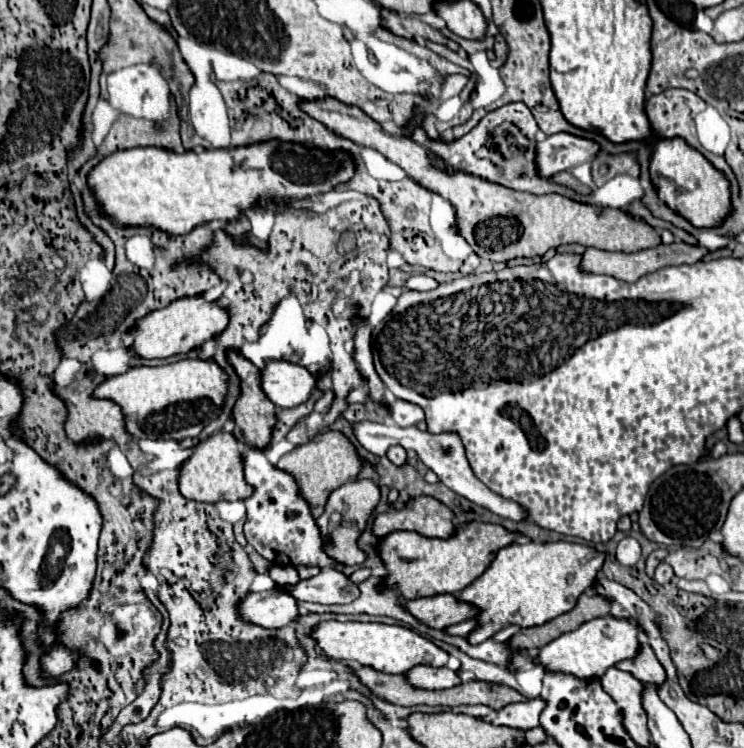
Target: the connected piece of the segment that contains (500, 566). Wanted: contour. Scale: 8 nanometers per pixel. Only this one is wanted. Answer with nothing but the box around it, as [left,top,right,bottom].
[460,542,606,644]

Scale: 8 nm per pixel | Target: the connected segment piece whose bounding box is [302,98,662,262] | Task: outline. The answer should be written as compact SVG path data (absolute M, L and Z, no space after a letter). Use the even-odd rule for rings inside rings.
M326 98L326 102L306 100L302 102L302 110L306 110L306 114L322 122L326 128L362 146L378 150L382 156L398 164L402 170L406 170L406 174L414 182L450 200L452 206L456 208L456 222L460 234L466 238L466 242L480 258L488 258L492 262L508 262L512 258L522 256L544 256L550 248L558 248L560 244L572 242L600 250L620 250L620 252L638 252L644 248L654 248L662 242L650 224L618 208L598 208L570 200L560 194L536 196L530 192L520 192L494 184L490 180L472 174L444 170L432 162L424 146L416 144L412 138L400 132L384 130L382 124L372 120L356 106L346 106L334 98Z

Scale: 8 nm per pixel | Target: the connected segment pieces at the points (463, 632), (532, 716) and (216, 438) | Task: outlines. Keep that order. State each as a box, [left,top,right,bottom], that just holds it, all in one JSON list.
[[444,619,478,637],[492,698,546,730],[180,432,254,502]]

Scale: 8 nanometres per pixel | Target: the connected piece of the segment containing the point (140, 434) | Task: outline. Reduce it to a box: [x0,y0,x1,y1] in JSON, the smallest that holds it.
[96,358,230,440]

